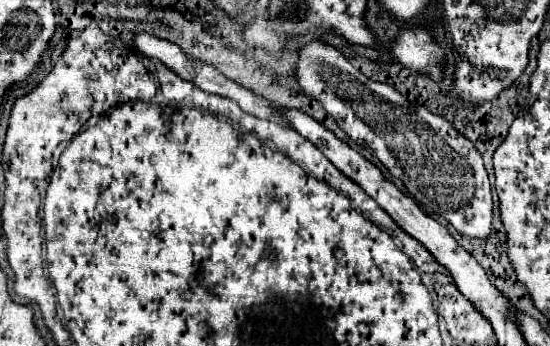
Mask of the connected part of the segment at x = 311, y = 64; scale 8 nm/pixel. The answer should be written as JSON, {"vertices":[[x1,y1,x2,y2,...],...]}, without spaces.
{"vertices":[[321,41,305,43,299,51,297,79,305,95,317,99,355,143,377,153,417,203,445,217,461,235,489,237,493,203,481,153,449,121,413,105,387,83,363,77,337,49]]}

